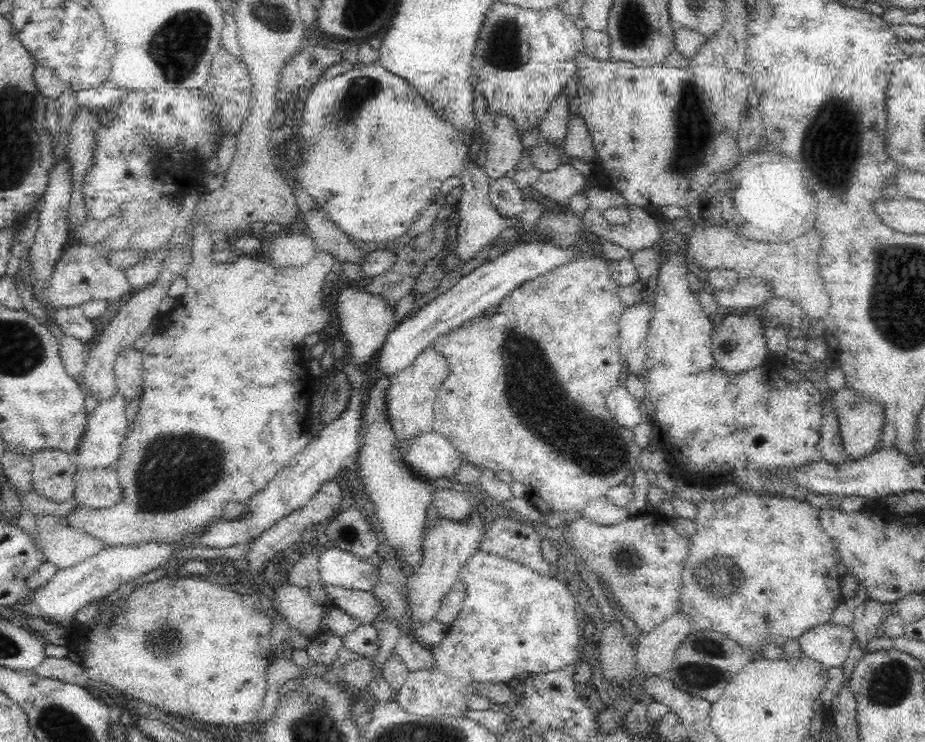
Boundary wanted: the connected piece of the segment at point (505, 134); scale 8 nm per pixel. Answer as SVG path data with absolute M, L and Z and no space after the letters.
M478 88L473 91L473 109L485 138L483 145L487 148L487 160L483 171L490 181L506 177L506 172L513 171L519 158L524 156L526 151L520 145L520 136L514 123L488 114L483 94Z

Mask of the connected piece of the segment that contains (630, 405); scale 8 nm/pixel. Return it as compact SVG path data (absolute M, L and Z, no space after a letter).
M618 385L606 399L605 405L613 420L623 428L633 430L641 423L639 402L625 386Z

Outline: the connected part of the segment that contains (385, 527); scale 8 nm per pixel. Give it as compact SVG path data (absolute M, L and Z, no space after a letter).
M382 378L378 380L364 404L362 444L358 452L358 465L360 465L363 484L367 489L370 499L374 502L374 514L378 520L382 534L379 542L392 546L395 554L403 558L404 571L408 575L412 573L422 556L421 542L424 536L425 510L431 507L432 496L437 489L429 486L429 481L424 482L413 476L413 471L401 459L398 453L396 436L392 433L388 421L386 421L385 394L390 380Z

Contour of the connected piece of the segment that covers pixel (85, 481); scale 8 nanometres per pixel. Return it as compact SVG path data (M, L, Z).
M90 468L75 476L76 488L72 495L78 504L99 509L116 506L122 500L123 489L113 468Z

